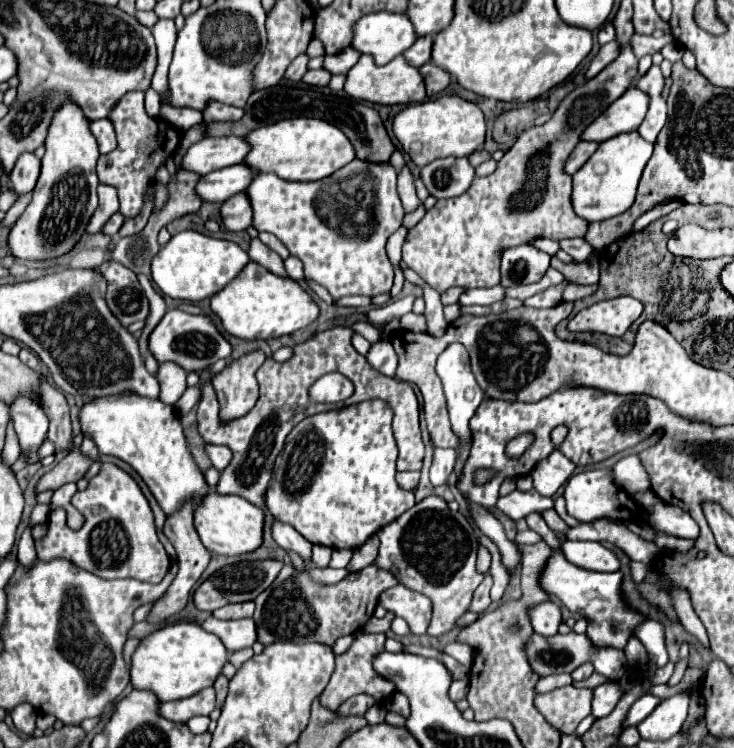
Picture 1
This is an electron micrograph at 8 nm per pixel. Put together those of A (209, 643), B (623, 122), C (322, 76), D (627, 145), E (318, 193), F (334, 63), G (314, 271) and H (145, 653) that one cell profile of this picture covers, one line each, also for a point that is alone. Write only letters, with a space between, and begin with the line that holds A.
A H
B
C
D
E G
F

